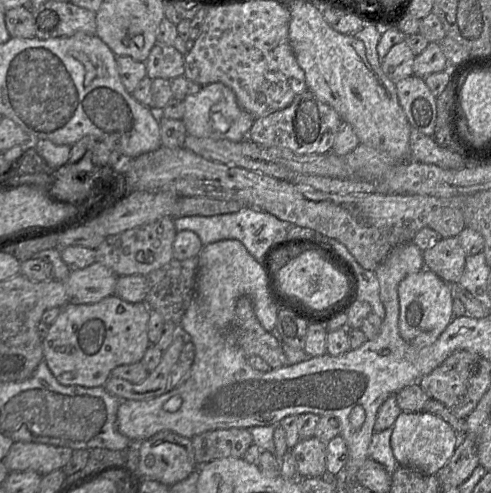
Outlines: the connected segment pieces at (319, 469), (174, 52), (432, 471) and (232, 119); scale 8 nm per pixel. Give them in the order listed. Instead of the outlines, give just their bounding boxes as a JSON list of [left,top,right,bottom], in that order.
[[291,436,327,477],[146,43,185,80],[391,412,459,476],[182,82,255,142]]

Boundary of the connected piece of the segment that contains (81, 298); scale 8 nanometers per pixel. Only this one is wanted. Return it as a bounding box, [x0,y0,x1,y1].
[65,262,117,304]

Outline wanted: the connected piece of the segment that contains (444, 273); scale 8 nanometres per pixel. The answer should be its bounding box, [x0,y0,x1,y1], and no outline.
[423,237,466,283]

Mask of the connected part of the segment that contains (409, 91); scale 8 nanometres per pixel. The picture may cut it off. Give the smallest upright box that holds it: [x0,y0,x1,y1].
[395,75,436,136]

